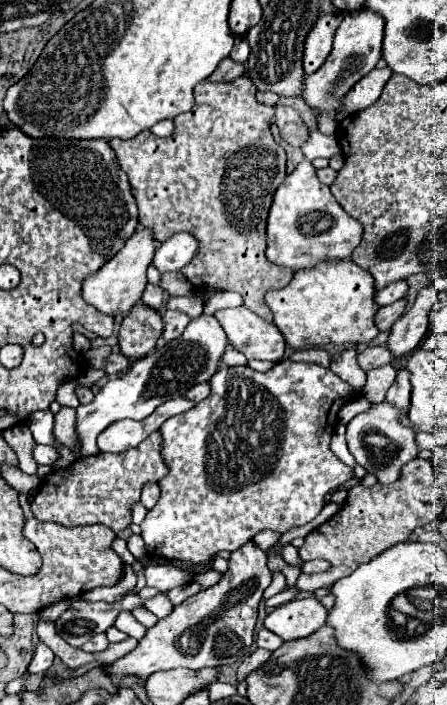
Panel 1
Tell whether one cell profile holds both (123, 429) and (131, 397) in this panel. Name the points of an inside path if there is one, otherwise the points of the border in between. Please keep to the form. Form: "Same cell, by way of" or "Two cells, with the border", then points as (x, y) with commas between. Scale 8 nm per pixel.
Two cells, with the border (98, 439), (98, 436), (110, 424), (125, 419), (143, 420), (157, 409)

